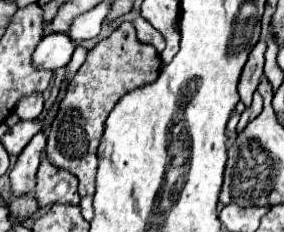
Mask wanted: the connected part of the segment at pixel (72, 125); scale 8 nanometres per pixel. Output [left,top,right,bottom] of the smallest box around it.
[47,22,161,196]

